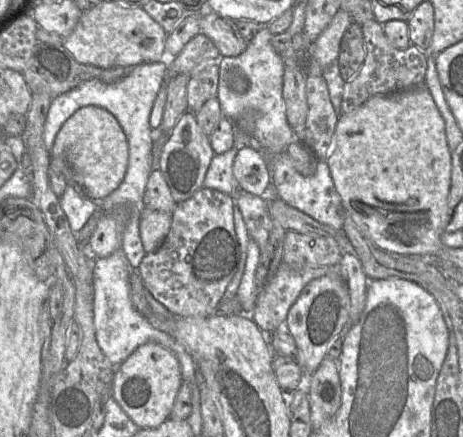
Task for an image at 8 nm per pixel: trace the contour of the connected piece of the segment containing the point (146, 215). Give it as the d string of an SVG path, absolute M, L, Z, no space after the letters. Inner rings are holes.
M145 208L140 218L140 238L146 253L155 252L168 235L172 214Z

